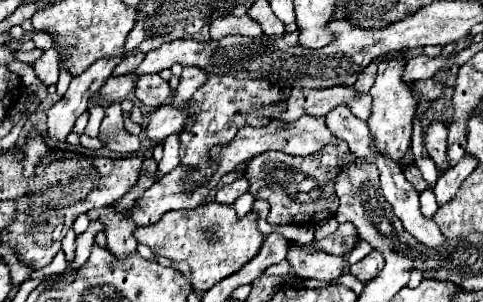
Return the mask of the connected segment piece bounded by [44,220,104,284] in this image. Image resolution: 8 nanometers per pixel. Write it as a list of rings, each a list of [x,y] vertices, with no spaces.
[[[92,220],[90,226],[88,226],[88,230],[76,236],[76,256],[74,256],[74,260],[66,266],[64,272],[54,274],[52,278],[46,278],[44,284],[58,284],[62,280],[68,280],[68,278],[76,276],[76,272],[86,264],[86,260],[90,256],[90,250],[92,250],[92,244],[94,244],[94,238],[96,238],[96,234],[100,230],[104,230],[104,224],[100,220]]]

